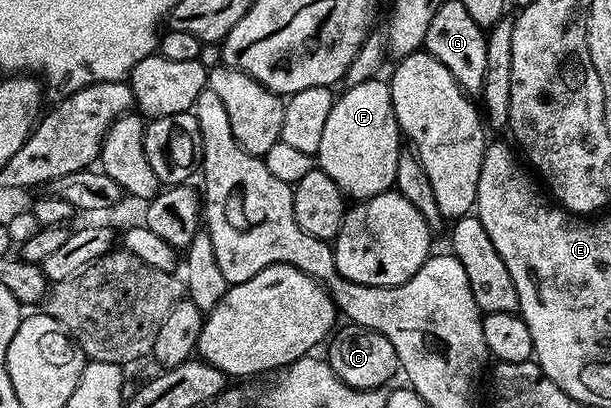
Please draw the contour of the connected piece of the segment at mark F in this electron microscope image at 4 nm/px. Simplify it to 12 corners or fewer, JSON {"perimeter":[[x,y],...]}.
{"perimeter":[[389,83],[349,86],[317,165],[345,197],[394,186],[402,133]]}

